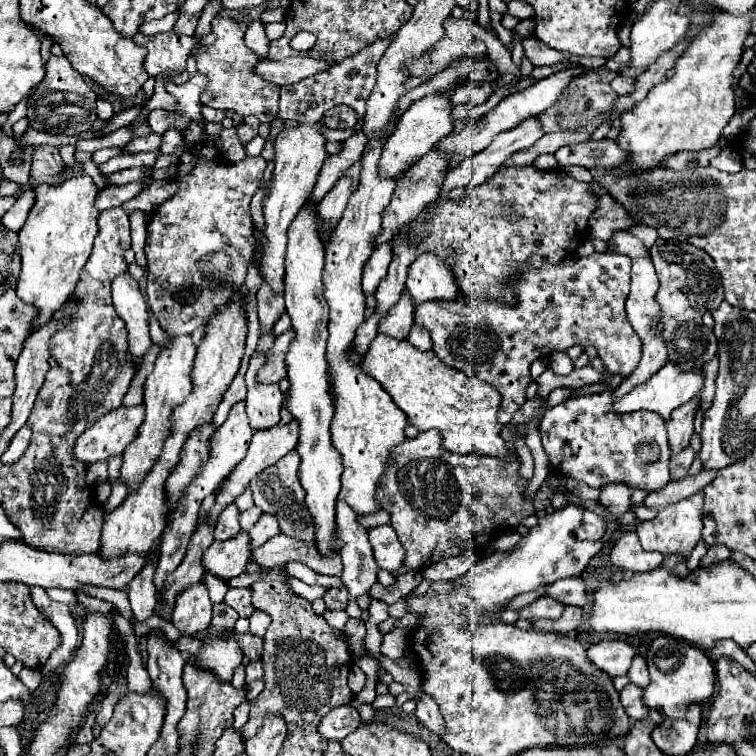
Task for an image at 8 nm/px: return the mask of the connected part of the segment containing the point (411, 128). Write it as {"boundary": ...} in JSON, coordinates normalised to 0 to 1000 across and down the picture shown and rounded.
{"boundary":[[[581,123],[565,126],[554,134],[549,134],[528,157],[520,179],[509,187],[509,200],[504,202],[504,218],[501,231],[504,234],[525,234],[536,229],[546,216],[552,216],[560,205],[565,205],[581,184],[591,181],[594,173],[599,173],[599,157],[597,157],[597,134],[591,128],[583,128]]]}

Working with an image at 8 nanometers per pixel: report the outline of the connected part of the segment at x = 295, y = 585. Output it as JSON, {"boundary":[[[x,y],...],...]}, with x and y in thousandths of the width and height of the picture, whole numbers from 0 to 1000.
{"boundary":[[[380,763],[380,769],[382,769],[385,779],[388,779],[396,790],[401,790],[401,792],[406,792],[406,795],[417,795],[417,792],[427,790],[427,784],[430,784],[430,779],[427,779],[425,774],[403,774],[401,769],[385,766],[385,763]]]}

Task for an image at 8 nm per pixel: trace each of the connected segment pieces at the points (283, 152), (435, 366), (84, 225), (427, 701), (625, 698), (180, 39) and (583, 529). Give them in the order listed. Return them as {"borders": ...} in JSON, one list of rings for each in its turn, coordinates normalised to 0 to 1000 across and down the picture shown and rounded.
{"borders":[[[[427,163],[414,165],[396,165],[388,171],[374,171],[364,181],[364,226],[348,266],[348,287],[351,287],[351,303],[348,311],[353,316],[348,335],[345,335],[345,366],[358,377],[364,388],[374,385],[374,343],[377,343],[377,327],[380,327],[380,303],[403,271],[403,263],[409,261],[414,242],[422,234],[425,218],[433,210],[430,200],[430,184],[422,176]]],[[[499,443],[478,480],[483,493],[491,493],[504,512],[517,522],[522,536],[538,549],[541,560],[554,570],[578,567],[586,589],[599,599],[639,599],[660,607],[679,604],[663,578],[665,562],[657,560],[663,520],[631,499],[618,499],[612,491],[597,488],[578,475],[573,464],[554,464],[541,451],[528,451],[515,443]]],[[[115,231],[94,234],[78,247],[49,247],[46,271],[25,306],[25,337],[28,337],[28,364],[20,374],[25,396],[49,409],[49,419],[41,427],[41,438],[62,430],[75,409],[97,388],[104,361],[110,358],[120,329],[123,316],[131,306],[126,274],[128,247]]],[[[560,919],[557,927],[552,930],[552,940],[549,940],[549,948],[565,962],[570,964],[575,972],[586,972],[586,948],[578,938],[578,930],[567,922],[567,919]]],[[[832,903],[824,914],[821,914],[821,930],[829,940],[829,946],[840,954],[853,951],[853,946],[858,946],[858,938],[853,935],[851,925],[848,925],[848,909],[840,903]]],[[[224,41],[224,44],[208,44],[202,49],[194,49],[189,44],[181,44],[187,46],[184,52],[184,60],[194,62],[194,75],[192,75],[192,94],[200,99],[200,102],[210,102],[210,99],[224,99],[224,97],[245,97],[245,81],[250,75],[250,67],[255,65],[255,57],[258,52],[250,49],[250,46],[237,46],[231,41]]],[[[774,676],[769,697],[759,704],[759,713],[763,716],[792,716],[798,710],[798,692],[795,692],[795,681],[784,679],[784,676]]]]}

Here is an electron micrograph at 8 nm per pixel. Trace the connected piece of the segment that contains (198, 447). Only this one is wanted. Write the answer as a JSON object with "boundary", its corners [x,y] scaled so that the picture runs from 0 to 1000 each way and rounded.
{"boundary":[[[274,560],[253,573],[247,581],[242,597],[239,597],[239,610],[229,620],[226,631],[221,634],[221,660],[226,673],[231,673],[234,660],[239,657],[242,647],[253,639],[253,634],[261,628],[261,623],[269,618],[269,612],[276,604],[276,578],[282,575],[284,565],[282,560]]]}

